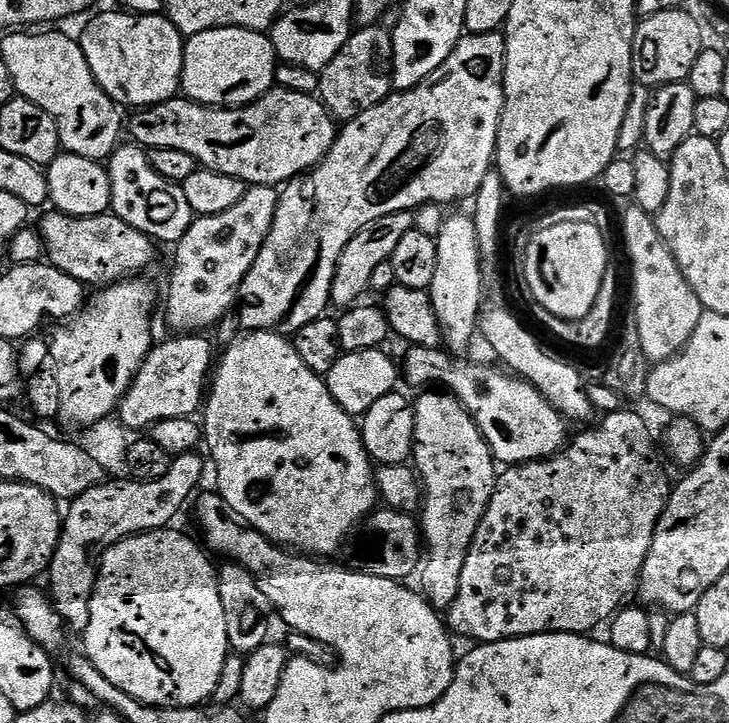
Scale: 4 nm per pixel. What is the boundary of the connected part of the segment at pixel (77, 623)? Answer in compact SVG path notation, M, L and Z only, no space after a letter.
M199 451L187 452L173 459L170 470L162 474L157 480L133 480L124 478L124 481L116 480L105 482L86 490L77 500L67 505L62 516L60 541L52 555L52 561L48 563L46 577L48 576L48 588L50 599L55 604L58 614L64 619L65 625L72 628L76 634L83 634L90 622L90 598L96 585L96 573L98 561L111 544L125 540L128 536L136 536L139 532L156 532L159 528L167 528L173 522L172 519L184 508L184 503L193 499L194 493L201 487L200 479L204 476L205 457Z

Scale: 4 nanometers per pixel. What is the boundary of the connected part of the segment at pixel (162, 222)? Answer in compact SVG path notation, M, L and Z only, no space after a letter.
M132 142L121 143L108 157L106 167L110 174L111 211L114 215L122 218L122 222L130 222L134 230L142 230L142 234L152 237L153 241L161 245L179 244L186 230L190 230L194 219L183 187L162 178L162 174L158 174L150 166L148 152Z

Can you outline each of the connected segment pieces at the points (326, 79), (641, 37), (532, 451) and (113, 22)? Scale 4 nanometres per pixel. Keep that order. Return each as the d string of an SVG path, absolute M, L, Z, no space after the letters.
M384 26L357 27L346 46L338 50L334 62L319 73L318 98L337 122L353 120L358 114L378 106L378 102L391 96L393 91L392 33Z
M675 8L662 14L645 16L636 25L632 47L632 75L635 83L645 84L649 90L661 88L663 84L685 83L702 51L701 31L691 11L688 13L684 8Z
M412 346L407 350L404 364L402 360L403 379L405 376L416 390L425 386L443 386L450 390L488 439L492 459L497 465L515 466L529 464L531 460L547 460L569 443L569 421L554 410L554 406L550 406L547 398L533 384L527 384L500 366L491 368L488 364L471 364L464 360L468 358L457 358L443 347Z
M115 11L94 17L78 36L86 62L90 62L90 70L102 90L128 110L153 108L155 104L177 99L181 91L185 37L167 15L137 16Z

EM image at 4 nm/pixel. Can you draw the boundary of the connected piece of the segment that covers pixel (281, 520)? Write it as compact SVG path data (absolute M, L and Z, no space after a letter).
M249 332L243 337L245 340L240 340L237 344L232 344L224 352L224 357L219 357L218 363L214 368L214 379L210 384L210 391L206 396L206 403L202 408L202 436L206 441L206 448L208 444L207 455L210 457L212 455L212 460L216 463L216 484L215 487L218 489L219 494L223 500L230 502L230 506L233 510L240 515L241 520L245 520L249 528L258 530L267 540L272 540L274 543L279 544L289 550L295 550L300 554L311 554L316 558L328 558L331 552L336 552L340 548L340 543L344 539L347 541L349 537L353 535L361 527L363 521L367 520L369 516L372 515L374 509L378 504L378 493L376 491L376 477L374 475L374 461L371 456L369 456L368 451L364 449L364 438L361 429L358 427L357 421L353 417L349 416L348 413L342 410L342 406L338 406L338 402L334 402L334 398L330 394L327 383L321 377L317 376L315 372L310 370L310 366L306 366L306 362L302 362L302 358L298 358L298 350L296 349L295 343L289 337L281 336L279 332Z

